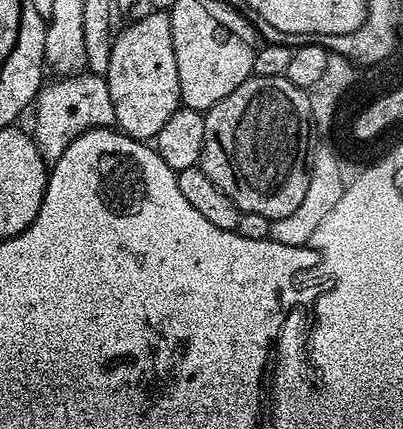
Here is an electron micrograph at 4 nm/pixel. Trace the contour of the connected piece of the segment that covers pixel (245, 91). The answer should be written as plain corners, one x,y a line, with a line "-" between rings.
251,76
248,80
244,80
244,84
240,84
240,88
236,88
236,92
231,92
228,96
224,96
224,100
217,102
211,110
205,111
204,148
202,149
201,168
212,180
212,184
216,184
216,188
220,188
220,192
224,192
224,196
228,196
228,200
232,200
232,204
236,204
241,213
256,212
256,216
264,216
273,220
289,216
304,201
304,192
308,192
308,180
310,179
308,155
312,150
309,132
309,102
306,93
307,91
289,82
285,76
281,78
276,76

